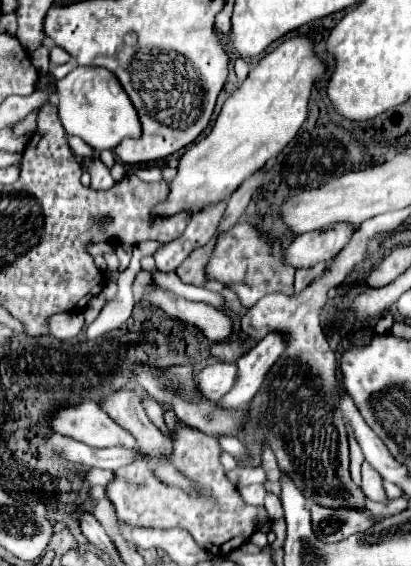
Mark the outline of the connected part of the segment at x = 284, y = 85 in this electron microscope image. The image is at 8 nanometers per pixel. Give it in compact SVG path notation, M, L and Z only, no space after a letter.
M290 37L284 43L278 45L276 51L266 53L256 67L248 73L244 83L226 99L220 115L216 117L216 123L212 125L210 133L194 141L192 145L186 147L178 161L178 173L170 181L170 193L164 203L156 205L152 209L152 219L166 219L178 213L188 213L188 217L196 215L208 205L216 205L224 199L228 199L238 185L250 177L254 171L260 171L266 167L272 159L276 159L282 149L294 139L298 129L302 127L306 115L308 115L308 97L312 91L314 81L324 73L324 63L314 55L312 51L312 41L308 37Z

